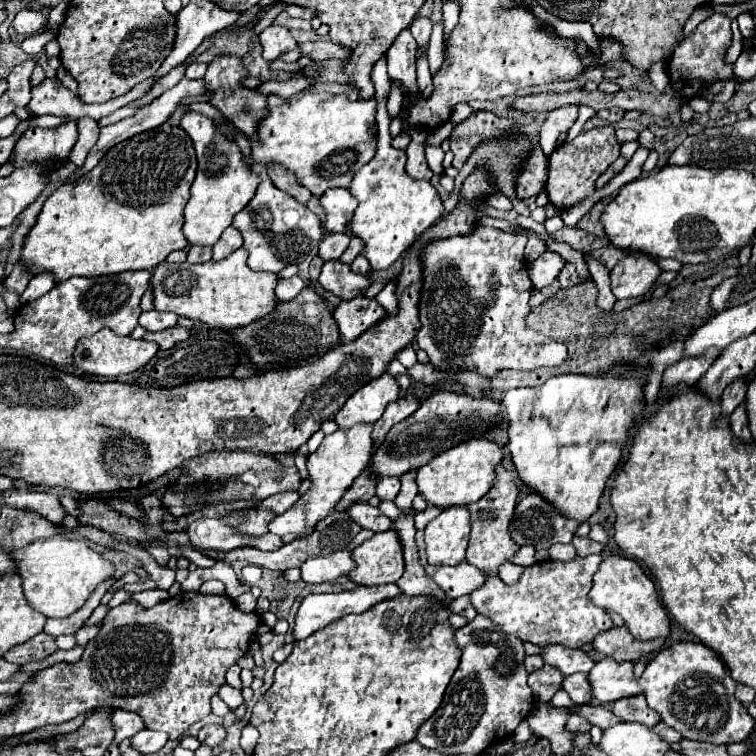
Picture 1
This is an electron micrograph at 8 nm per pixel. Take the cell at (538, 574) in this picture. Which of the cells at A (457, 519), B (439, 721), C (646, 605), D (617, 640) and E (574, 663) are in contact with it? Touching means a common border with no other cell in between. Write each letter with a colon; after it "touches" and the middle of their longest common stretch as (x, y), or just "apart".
A: apart
B: touches (501, 628)
C: touches (591, 588)
D: touches (601, 632)
E: touches (560, 644)

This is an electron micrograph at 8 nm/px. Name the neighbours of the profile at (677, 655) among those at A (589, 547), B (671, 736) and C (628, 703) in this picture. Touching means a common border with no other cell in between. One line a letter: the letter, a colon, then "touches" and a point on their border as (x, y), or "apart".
A: apart
B: touches (672, 728)
C: touches (651, 708)

